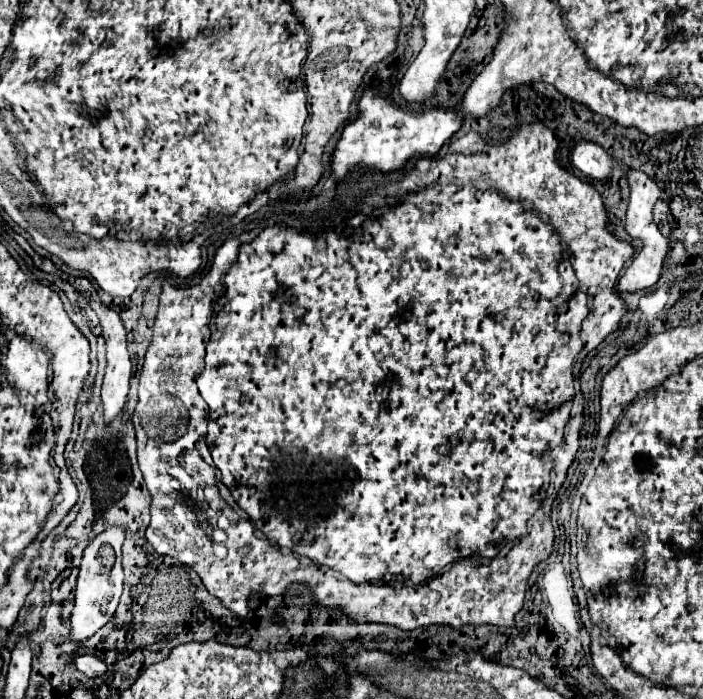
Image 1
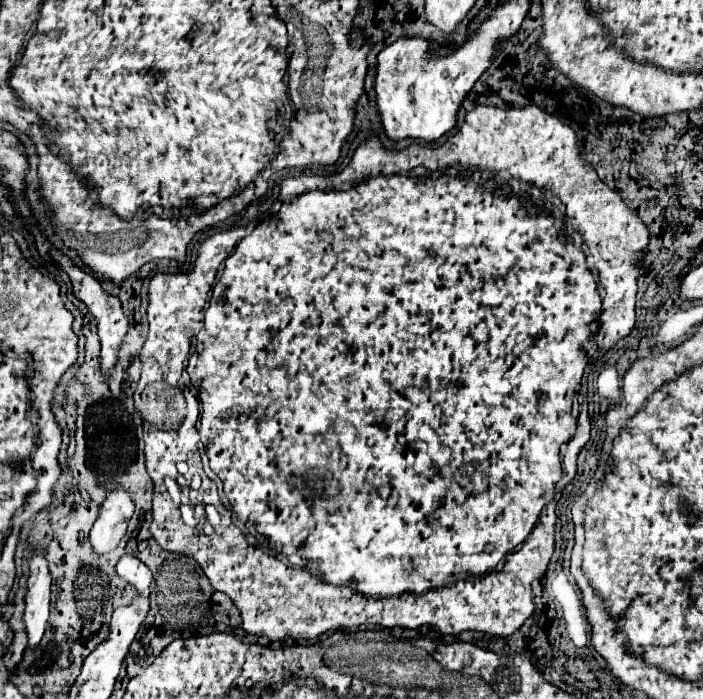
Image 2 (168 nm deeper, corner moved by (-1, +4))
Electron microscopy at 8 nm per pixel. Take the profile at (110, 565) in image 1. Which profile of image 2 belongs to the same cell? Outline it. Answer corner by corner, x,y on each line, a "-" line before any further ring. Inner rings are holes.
113,491
101,505
99,519
95,521
89,543
93,553
103,555
113,551
119,541
125,537
127,523
133,515
133,501
125,491

